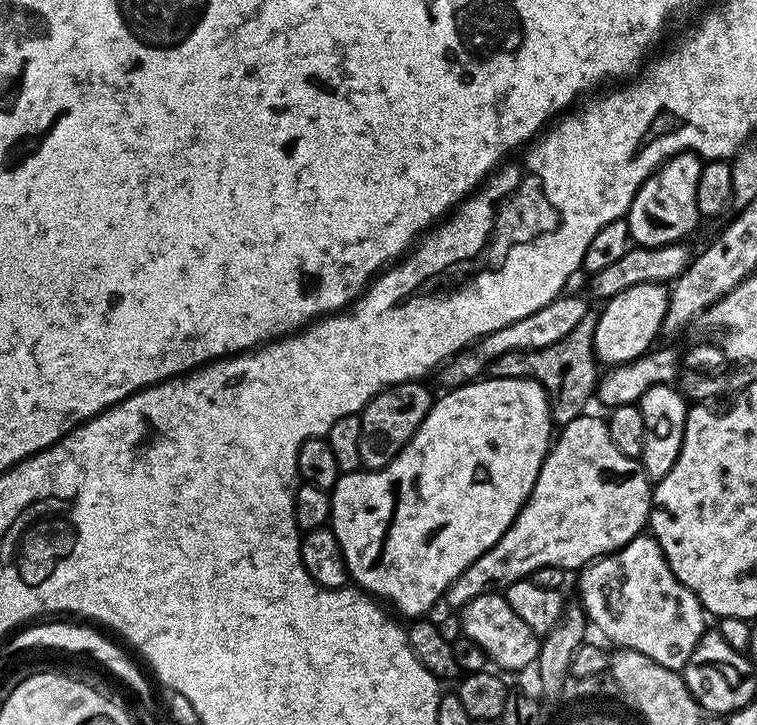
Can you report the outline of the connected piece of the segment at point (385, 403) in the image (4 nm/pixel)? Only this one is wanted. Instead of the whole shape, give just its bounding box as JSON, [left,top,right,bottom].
[358,380,434,469]

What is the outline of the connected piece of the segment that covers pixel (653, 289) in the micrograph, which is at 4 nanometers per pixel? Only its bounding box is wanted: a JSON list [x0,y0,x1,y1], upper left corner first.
[594,284,669,365]

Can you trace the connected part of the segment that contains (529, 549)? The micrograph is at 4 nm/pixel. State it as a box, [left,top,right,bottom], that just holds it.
[446,414,652,610]

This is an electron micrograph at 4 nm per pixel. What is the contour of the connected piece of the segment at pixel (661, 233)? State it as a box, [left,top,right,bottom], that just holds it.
[628,152,704,248]

